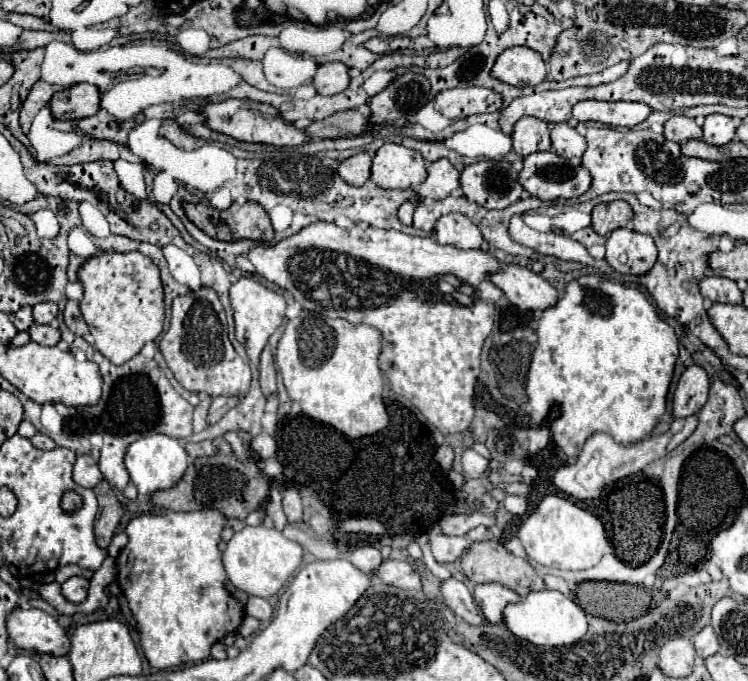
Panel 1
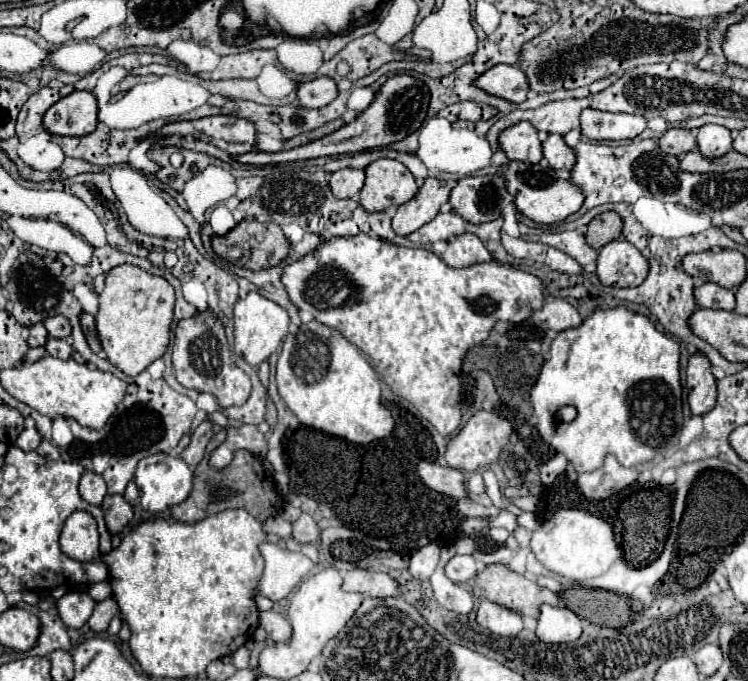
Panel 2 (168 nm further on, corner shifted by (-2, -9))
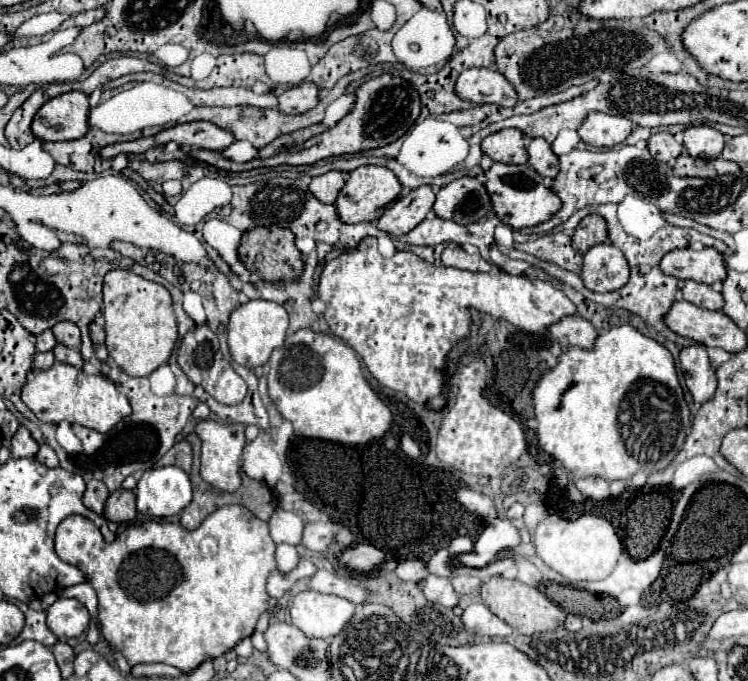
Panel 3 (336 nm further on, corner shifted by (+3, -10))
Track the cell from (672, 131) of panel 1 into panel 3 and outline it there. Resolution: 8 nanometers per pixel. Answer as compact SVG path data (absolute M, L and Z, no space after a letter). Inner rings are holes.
M671 133L651 135L651 139L647 143L647 149L661 163L669 163L683 153L683 145L679 141L675 141L675 137Z

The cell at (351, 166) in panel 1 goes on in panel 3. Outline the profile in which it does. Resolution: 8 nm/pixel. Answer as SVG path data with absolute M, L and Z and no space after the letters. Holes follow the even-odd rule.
M329 171L325 175L313 177L309 183L309 191L321 201L321 203L333 203L341 187L345 185L345 177L341 171Z

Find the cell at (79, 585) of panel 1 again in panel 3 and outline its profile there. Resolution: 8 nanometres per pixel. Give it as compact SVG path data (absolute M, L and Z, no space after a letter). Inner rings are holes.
M57 599L47 609L47 627L57 635L57 639L79 637L89 625L89 611L77 599Z

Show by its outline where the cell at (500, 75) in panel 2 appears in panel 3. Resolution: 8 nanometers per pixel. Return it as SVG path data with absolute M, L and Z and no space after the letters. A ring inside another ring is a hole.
M467 69L459 75L455 91L461 99L475 105L495 103L499 107L513 107L517 93L511 83L495 69Z

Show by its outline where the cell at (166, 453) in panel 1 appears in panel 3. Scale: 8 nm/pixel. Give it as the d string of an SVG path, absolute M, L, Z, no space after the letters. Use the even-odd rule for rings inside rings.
M179 467L149 469L137 483L137 509L139 513L163 519L179 515L191 503L191 481Z

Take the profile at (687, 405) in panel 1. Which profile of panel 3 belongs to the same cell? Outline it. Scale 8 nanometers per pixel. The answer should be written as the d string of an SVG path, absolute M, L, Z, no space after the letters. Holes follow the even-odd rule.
M691 345L679 353L681 369L685 371L685 383L697 403L705 403L717 389L715 369L709 363L705 345Z

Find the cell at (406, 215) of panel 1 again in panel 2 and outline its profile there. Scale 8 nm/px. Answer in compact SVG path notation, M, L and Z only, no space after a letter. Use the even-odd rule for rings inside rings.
M426 178L424 184L420 186L418 194L412 200L408 200L406 204L402 204L396 212L396 216L392 218L394 232L400 236L408 236L414 230L422 228L424 224L428 224L438 214L440 206L444 202L448 202L450 190L452 190L452 186L444 180Z

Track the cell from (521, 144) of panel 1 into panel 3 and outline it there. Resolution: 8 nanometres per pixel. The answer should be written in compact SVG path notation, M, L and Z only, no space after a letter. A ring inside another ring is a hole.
M503 129L487 135L481 143L481 149L499 163L527 163L523 133L519 129Z

